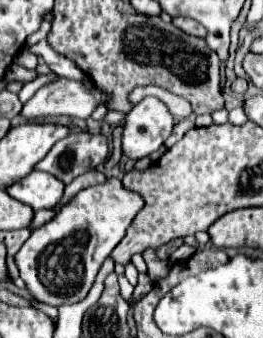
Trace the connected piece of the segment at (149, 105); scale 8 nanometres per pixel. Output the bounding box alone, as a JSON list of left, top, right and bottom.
[121,96,173,160]

